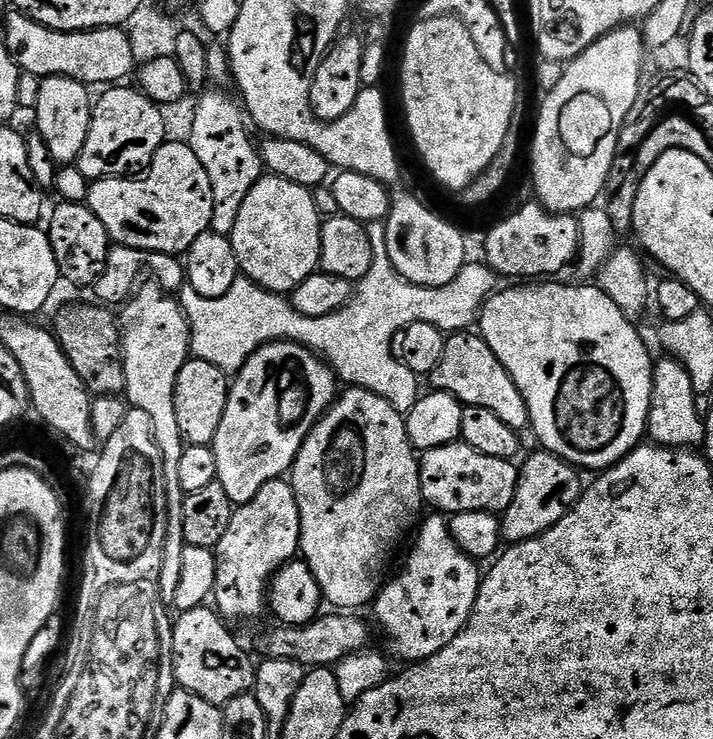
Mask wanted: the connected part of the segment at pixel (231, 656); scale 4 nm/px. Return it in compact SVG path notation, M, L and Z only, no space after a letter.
M205 606L179 613L172 625L172 665L177 685L185 692L198 694L217 706L251 693L256 686L257 665L248 652L232 637L219 612Z

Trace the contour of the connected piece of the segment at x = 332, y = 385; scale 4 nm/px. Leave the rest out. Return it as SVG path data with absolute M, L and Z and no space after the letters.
M276 340L272 344L264 344L254 354L250 354L250 358L242 366L240 372L235 373L234 379L231 381L228 390L228 401L226 402L226 414L222 414L222 422L218 426L218 434L212 439L210 445L214 458L218 462L218 470L216 471L216 482L221 483L226 495L233 506L239 506L250 502L254 498L254 494L258 494L258 490L262 490L262 486L266 486L266 482L281 479L285 474L291 473L292 464L298 458L298 450L302 450L302 446L306 442L306 438L312 432L312 427L324 417L325 412L332 405L333 400L338 395L338 377L333 372L328 361L317 356L311 348L305 348L302 344L293 344L290 340Z

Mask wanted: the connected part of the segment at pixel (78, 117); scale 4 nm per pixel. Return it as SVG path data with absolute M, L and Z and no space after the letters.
M46 76L40 81L34 109L36 115L34 128L45 142L57 165L75 165L82 154L82 146L86 146L86 134L90 134L94 103L94 96L88 92L91 92L89 85L78 82L74 78Z

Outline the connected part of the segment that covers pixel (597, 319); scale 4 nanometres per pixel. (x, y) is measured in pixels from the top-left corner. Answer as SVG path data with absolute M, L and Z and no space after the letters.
M528 282L525 288L504 288L492 293L480 309L478 317L478 332L494 350L494 354L506 366L510 378L514 378L514 386L522 394L522 398L528 407L528 423L531 431L536 431L540 439L539 447L546 452L552 452L558 458L562 458L577 469L596 468L595 470L607 470L624 457L628 456L645 439L648 430L648 415L652 405L652 370L654 356L648 353L640 332L635 328L633 321L598 286L592 288L588 284L556 284L560 282Z

